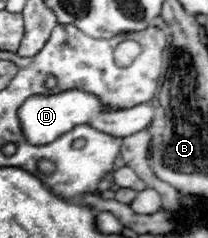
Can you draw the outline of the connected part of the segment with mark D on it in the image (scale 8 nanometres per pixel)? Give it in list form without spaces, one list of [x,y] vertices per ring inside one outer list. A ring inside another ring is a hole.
[[[69,90],[69,92],[61,92],[61,94],[51,94],[51,96],[31,96],[19,108],[19,122],[21,122],[21,128],[25,132],[25,138],[31,144],[49,144],[57,136],[73,130],[73,126],[79,126],[79,124],[91,124],[93,128],[97,128],[105,134],[125,138],[125,136],[131,136],[135,132],[145,130],[153,120],[153,112],[155,112],[155,108],[149,102],[127,108],[127,110],[109,112],[97,100],[97,96],[81,92],[81,90]]]

